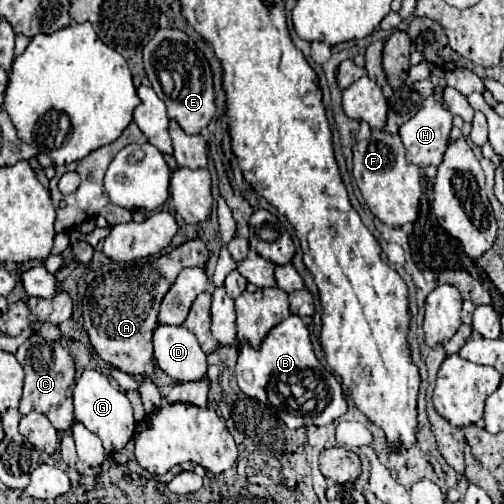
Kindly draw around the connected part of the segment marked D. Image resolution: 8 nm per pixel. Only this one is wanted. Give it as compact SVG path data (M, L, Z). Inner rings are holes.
M159 325L153 335L155 359L175 383L201 381L207 375L207 355L201 351L197 337L185 327Z

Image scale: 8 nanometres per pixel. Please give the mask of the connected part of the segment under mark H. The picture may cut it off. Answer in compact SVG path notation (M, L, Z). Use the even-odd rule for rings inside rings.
M435 87L433 95L429 95L419 111L399 127L399 137L407 149L407 161L417 167L429 167L429 165L439 165L443 161L443 153L449 145L449 133L453 127L453 115L443 101L443 87Z

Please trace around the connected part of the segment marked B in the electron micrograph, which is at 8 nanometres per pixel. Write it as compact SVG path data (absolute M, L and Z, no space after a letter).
M299 315L279 323L263 341L261 349L243 345L237 359L239 389L267 407L289 427L297 429L313 419L313 425L329 425L347 413L347 399L337 377L327 371L315 357L309 329Z

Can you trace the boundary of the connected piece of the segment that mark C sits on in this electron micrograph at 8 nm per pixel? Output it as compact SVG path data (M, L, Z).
M31 335L15 353L17 361L25 369L25 387L19 411L21 415L27 415L29 411L39 411L47 415L47 419L53 423L53 427L61 433L69 431L75 423L73 415L73 397L71 389L75 387L75 367L69 351L57 341L45 341L39 335Z

